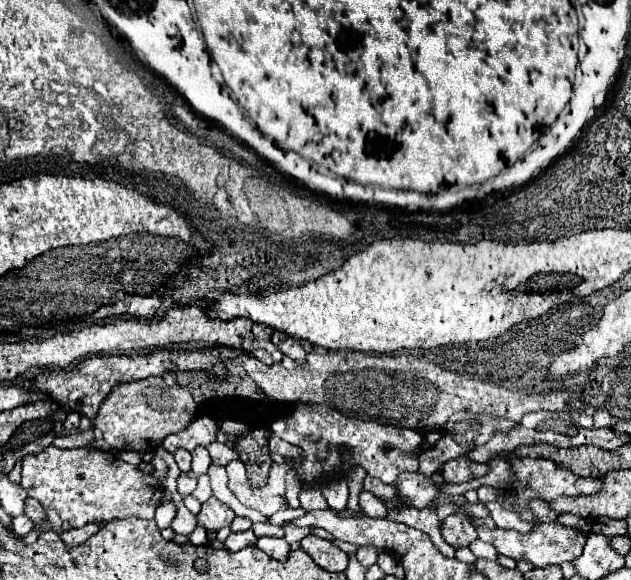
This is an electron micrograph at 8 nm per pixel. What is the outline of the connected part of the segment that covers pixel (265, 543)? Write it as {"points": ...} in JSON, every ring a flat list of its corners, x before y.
{"points":[[261,537,261,539,257,541,257,547,259,547,261,551,265,551,267,555,279,559,279,561,287,559,289,549,291,549,285,539,277,539,277,537]]}

